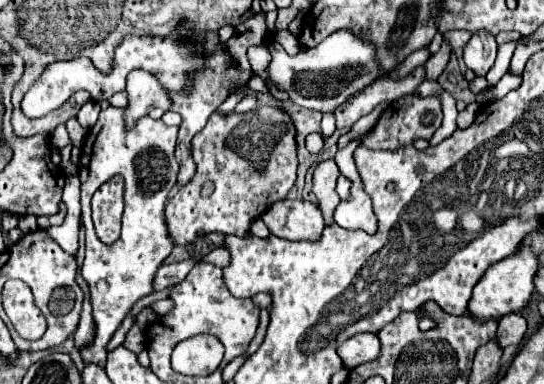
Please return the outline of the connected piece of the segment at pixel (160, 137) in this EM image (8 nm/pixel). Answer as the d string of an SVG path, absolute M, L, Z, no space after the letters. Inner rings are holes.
M107 107L101 111L97 123L89 129L83 143L81 161L79 161L79 179L81 179L81 207L83 207L83 225L85 225L85 261L81 267L83 279L89 283L91 305L95 317L95 341L81 351L85 363L105 365L107 351L105 345L131 311L131 307L153 291L153 275L159 265L169 257L175 243L167 233L163 209L167 193L177 181L179 163L175 159L177 145L177 127L167 127L163 121L155 121L149 115L143 117L135 129L125 131L123 109ZM109 171L123 177L123 229L121 237L113 245L105 245L95 237L91 223L91 197L97 187L109 181Z

